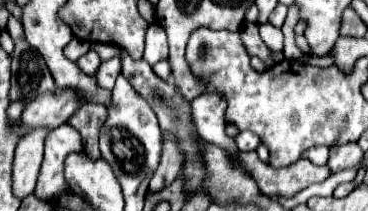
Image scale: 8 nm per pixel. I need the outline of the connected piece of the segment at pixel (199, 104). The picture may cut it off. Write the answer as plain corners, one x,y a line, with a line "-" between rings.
203,93
193,103
193,119
201,137
221,149
225,149
231,157
239,157
239,149
235,139
225,133
225,109
227,103
217,93

